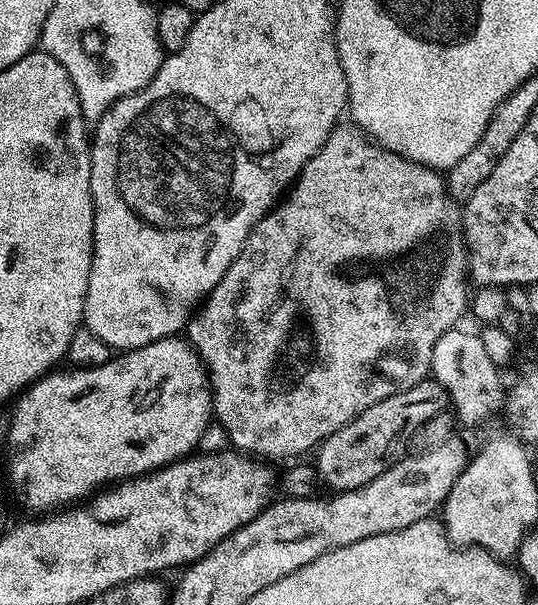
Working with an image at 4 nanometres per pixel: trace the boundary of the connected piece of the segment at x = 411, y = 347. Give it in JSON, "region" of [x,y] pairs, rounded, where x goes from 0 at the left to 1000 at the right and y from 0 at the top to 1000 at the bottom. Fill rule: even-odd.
{"region":[[[634,202],[615,215],[593,255],[586,255],[586,261],[563,274],[528,329],[470,375],[452,413],[429,433],[422,453],[414,453],[400,479],[381,491],[377,506],[353,522],[348,537],[348,560],[374,587],[392,623],[396,688],[420,711],[426,732],[439,745],[504,764],[530,760],[535,754],[565,755],[559,754],[565,747],[580,749],[597,729],[623,717],[623,711],[645,704],[645,698],[675,684],[675,678],[697,671],[697,664],[712,664],[712,658],[727,658],[727,651],[736,648],[764,645],[764,638],[786,631],[799,620],[809,565],[868,516],[857,350],[851,339],[833,327],[829,299],[812,291],[818,289],[807,279],[790,278],[710,245],[662,205]]]}

